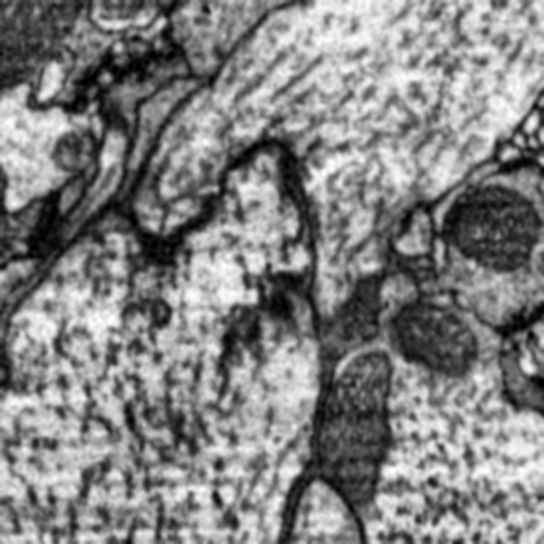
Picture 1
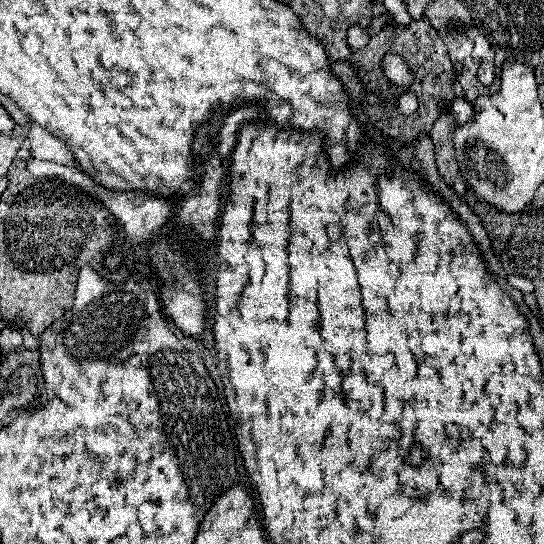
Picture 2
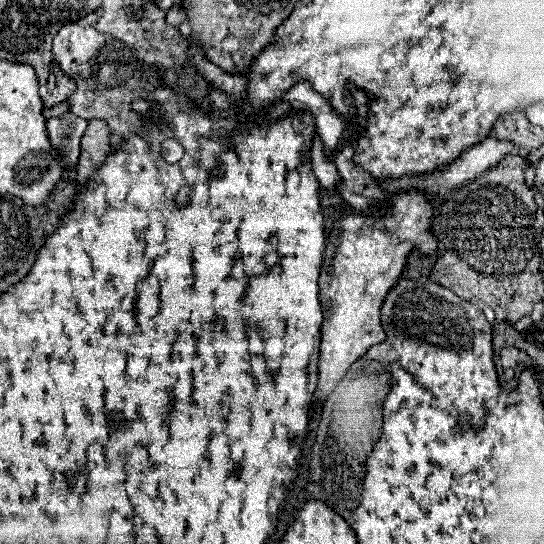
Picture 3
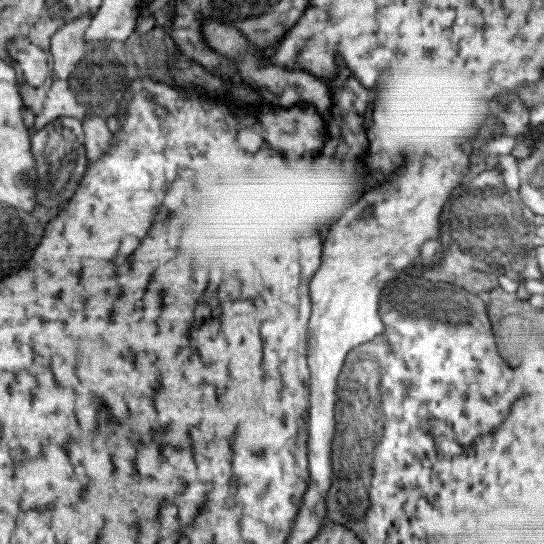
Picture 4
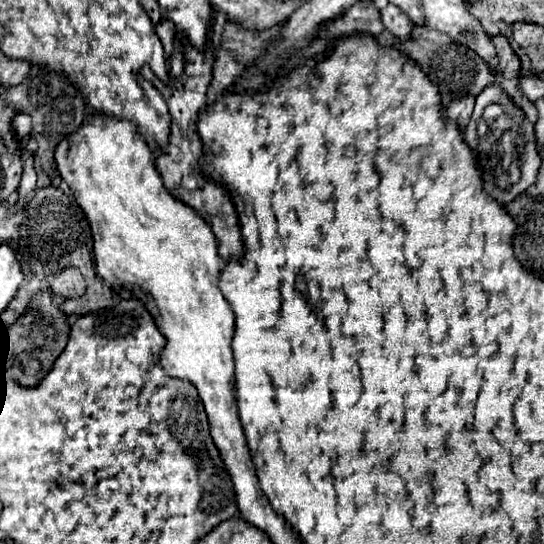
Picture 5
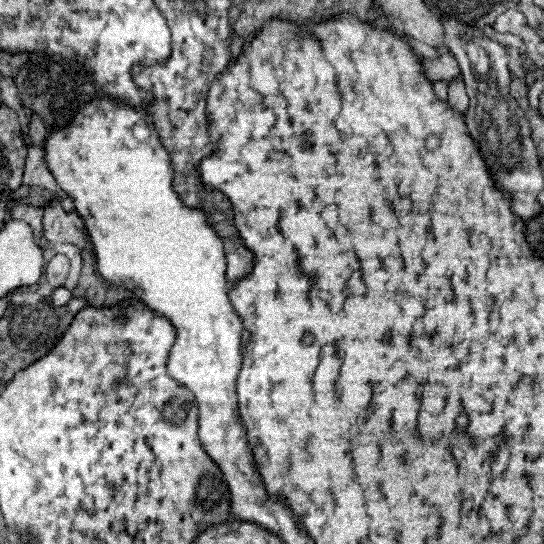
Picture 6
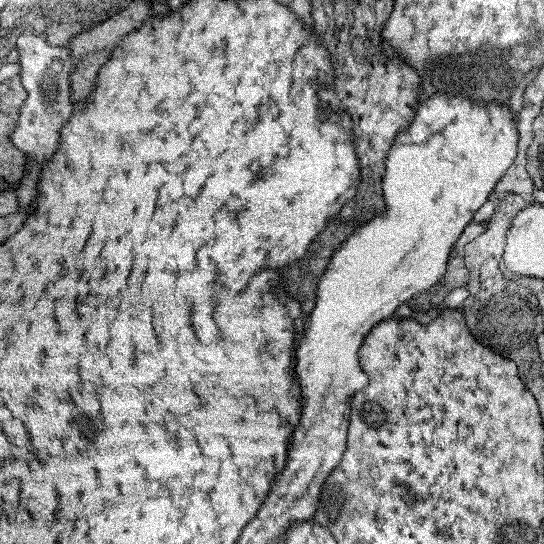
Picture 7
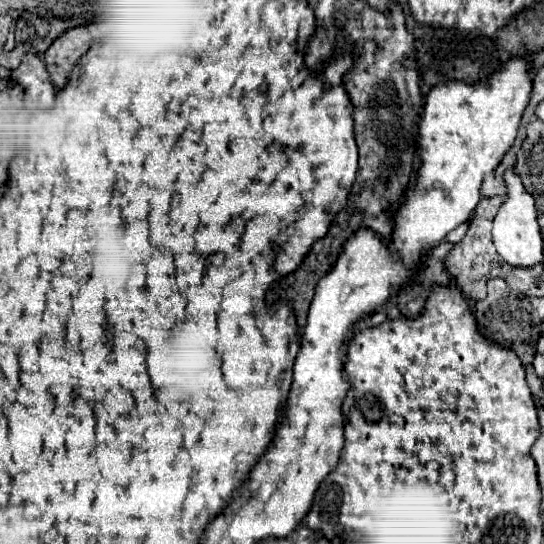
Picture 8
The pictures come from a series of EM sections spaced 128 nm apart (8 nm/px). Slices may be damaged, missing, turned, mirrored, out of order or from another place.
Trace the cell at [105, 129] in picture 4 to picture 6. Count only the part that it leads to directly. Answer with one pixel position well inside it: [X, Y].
[457, 100]

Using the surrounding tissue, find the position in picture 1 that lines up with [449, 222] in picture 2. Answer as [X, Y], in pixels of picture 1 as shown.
[86, 218]

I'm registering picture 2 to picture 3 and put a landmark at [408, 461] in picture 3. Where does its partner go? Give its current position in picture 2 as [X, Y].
[144, 464]

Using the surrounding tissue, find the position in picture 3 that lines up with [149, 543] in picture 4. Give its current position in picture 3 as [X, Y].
[147, 535]

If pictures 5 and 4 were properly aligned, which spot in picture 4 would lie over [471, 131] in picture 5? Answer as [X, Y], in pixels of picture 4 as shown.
[80, 144]

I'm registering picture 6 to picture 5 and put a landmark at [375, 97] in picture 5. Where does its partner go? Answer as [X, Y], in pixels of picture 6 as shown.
[364, 100]

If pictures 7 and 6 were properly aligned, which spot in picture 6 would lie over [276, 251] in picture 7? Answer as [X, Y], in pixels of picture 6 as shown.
[266, 246]

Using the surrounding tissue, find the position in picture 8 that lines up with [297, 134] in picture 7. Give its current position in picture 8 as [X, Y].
[291, 134]

